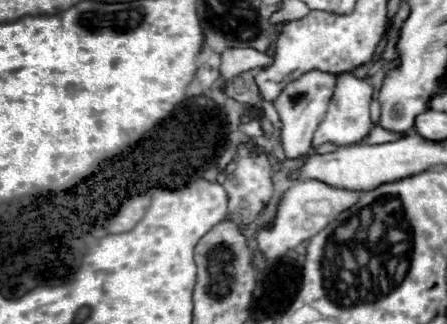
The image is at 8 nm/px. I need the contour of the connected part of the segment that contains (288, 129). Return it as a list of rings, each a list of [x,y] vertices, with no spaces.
[[[313,70],[313,72],[307,72],[305,76],[289,82],[285,86],[285,90],[281,92],[281,96],[273,102],[277,112],[279,112],[279,118],[283,122],[281,142],[283,142],[283,150],[285,150],[287,158],[295,160],[295,158],[303,158],[309,154],[313,134],[315,134],[317,126],[321,124],[321,120],[325,118],[329,100],[333,96],[333,88],[335,88],[335,76],[333,74]]]

